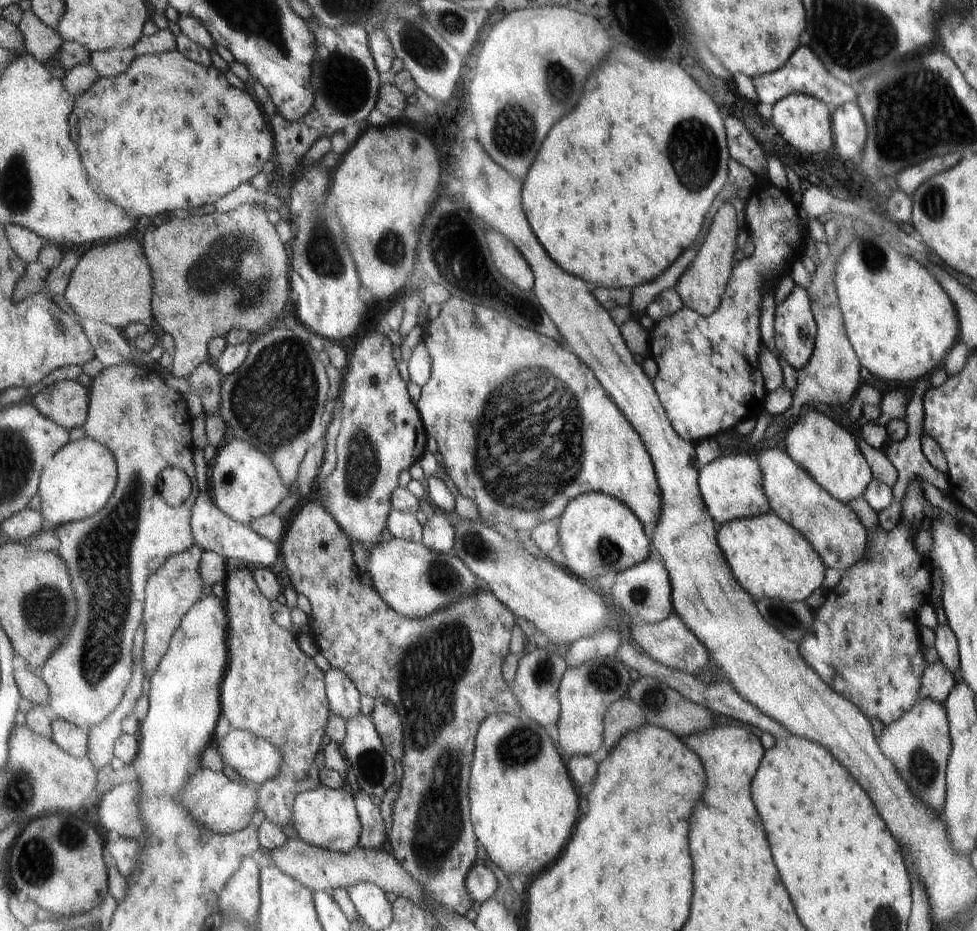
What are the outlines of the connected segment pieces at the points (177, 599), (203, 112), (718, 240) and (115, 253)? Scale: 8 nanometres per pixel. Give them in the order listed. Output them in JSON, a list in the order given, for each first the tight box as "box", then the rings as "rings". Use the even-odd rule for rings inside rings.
[{"box":[143,543,206,676],"rings":[[[196,543],[192,549],[182,552],[182,554],[176,554],[166,560],[166,564],[162,566],[156,574],[153,574],[153,577],[149,580],[149,585],[147,586],[147,604],[143,623],[145,632],[143,657],[146,676],[154,676],[158,672],[158,669],[162,664],[162,659],[166,658],[170,652],[174,635],[177,633],[177,630],[181,628],[185,616],[197,605],[197,602],[200,602],[202,598],[206,596],[206,593],[204,592],[206,582],[201,572],[201,562],[204,553],[204,548]]]},{"box":[74,50,278,221],"rings":[[[180,50],[164,54],[140,55],[126,74],[114,78],[101,77],[89,92],[78,94],[76,98],[74,115],[80,128],[78,145],[81,147],[82,158],[85,159],[90,176],[102,189],[106,198],[117,202],[118,206],[122,206],[130,216],[135,216],[139,221],[147,221],[149,216],[158,216],[164,212],[215,205],[242,184],[250,183],[255,176],[260,176],[267,162],[278,160],[277,136],[271,122],[268,122],[269,118],[266,118],[266,113],[262,112],[261,104],[254,100],[254,96],[246,89],[232,86],[226,73],[216,66],[204,66],[202,63],[194,62],[194,59],[190,59]]]},{"box":[676,203,736,316],"rings":[[[724,203],[720,205],[709,233],[705,241],[696,249],[694,264],[686,271],[680,279],[680,284],[676,285],[677,291],[682,295],[686,307],[693,308],[698,314],[710,316],[721,306],[724,298],[724,288],[729,286],[730,270],[732,270],[732,252],[736,248],[736,210],[732,208],[734,203]]]},{"box":[66,236,158,329],"rings":[[[126,236],[87,249],[80,266],[74,271],[66,294],[73,309],[86,318],[108,322],[119,329],[133,323],[149,327],[158,324],[154,312],[157,278],[144,250],[146,248],[136,238]]]}]

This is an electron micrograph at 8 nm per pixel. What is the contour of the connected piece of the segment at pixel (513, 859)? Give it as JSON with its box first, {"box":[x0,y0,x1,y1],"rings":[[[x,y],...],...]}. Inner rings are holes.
{"box":[470,713,582,877],"rings":[[[504,713],[482,724],[470,790],[473,822],[478,840],[507,877],[540,874],[562,856],[582,814],[582,795],[564,756],[537,719]]]}

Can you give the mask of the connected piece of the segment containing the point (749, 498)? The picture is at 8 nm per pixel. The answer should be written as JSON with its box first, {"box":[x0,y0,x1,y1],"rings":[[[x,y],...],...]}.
{"box":[700,451,772,524],"rings":[[[745,451],[721,454],[710,464],[703,466],[700,487],[705,505],[718,524],[772,512],[762,488],[762,474],[760,474],[756,456],[748,455]]]}

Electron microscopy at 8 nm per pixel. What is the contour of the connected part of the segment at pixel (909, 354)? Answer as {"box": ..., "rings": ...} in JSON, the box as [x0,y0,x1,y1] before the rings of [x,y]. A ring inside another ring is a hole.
{"box":[834,232,960,383],"rings":[[[867,232],[862,240],[854,238],[838,260],[834,286],[848,340],[861,366],[880,380],[895,383],[918,381],[937,370],[947,352],[960,340],[953,302],[932,276],[910,255],[898,252],[883,234],[872,236]]]}

